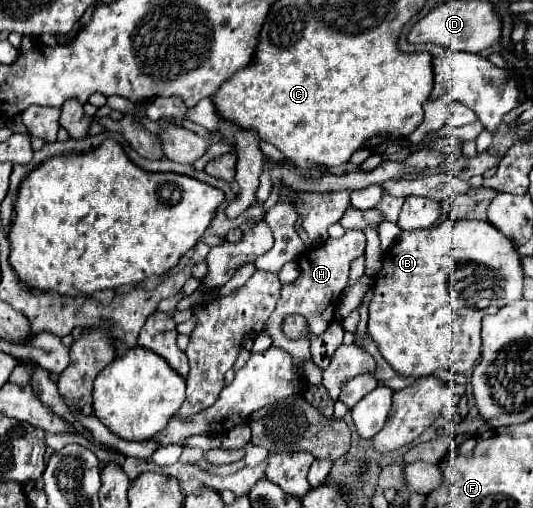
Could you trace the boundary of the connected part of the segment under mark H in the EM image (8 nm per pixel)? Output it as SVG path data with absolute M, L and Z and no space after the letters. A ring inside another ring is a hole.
M346 231L340 239L328 239L324 245L320 247L314 247L314 249L306 249L304 253L300 253L298 257L298 267L300 267L300 277L294 281L294 283L288 283L288 285L282 285L282 291L280 291L280 299L278 299L278 305L276 309L272 311L270 319L266 321L262 333L268 333L270 339L272 339L272 345L278 347L278 349L284 349L288 355L292 355L292 361L294 361L294 375L296 375L296 393L302 395L304 389L306 389L306 379L304 379L304 363L306 361L312 361L312 353L310 353L310 341L308 339L300 339L300 341L292 341L288 337L284 337L280 325L282 325L282 319L286 315L292 315L292 313L300 313L302 317L306 317L308 321L308 327L310 327L310 333L312 335L322 335L328 325L334 321L336 317L336 305L338 305L338 299L342 295L342 291L348 287L348 273L350 273L350 263L364 255L364 249L366 249L366 237L362 231Z

